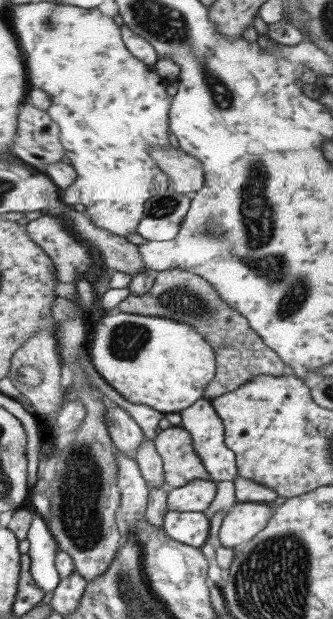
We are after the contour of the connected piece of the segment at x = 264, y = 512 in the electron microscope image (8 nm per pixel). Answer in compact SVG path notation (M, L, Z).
M235 503L226 513L219 529L221 544L239 549L264 531L275 513L267 503Z

